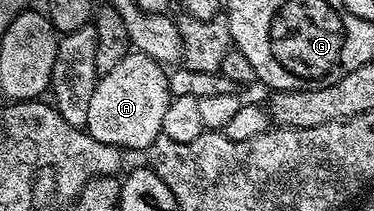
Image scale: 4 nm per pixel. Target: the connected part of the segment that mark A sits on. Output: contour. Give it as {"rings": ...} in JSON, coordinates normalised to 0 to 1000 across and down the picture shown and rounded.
{"rings":[[[350,237],[297,341],[267,355],[241,469],[227,621],[249,659],[275,682],[297,682],[326,711],[350,701],[377,711],[377,720],[390,716],[404,678],[433,640],[436,555],[457,464],[444,318],[388,251]]]}

